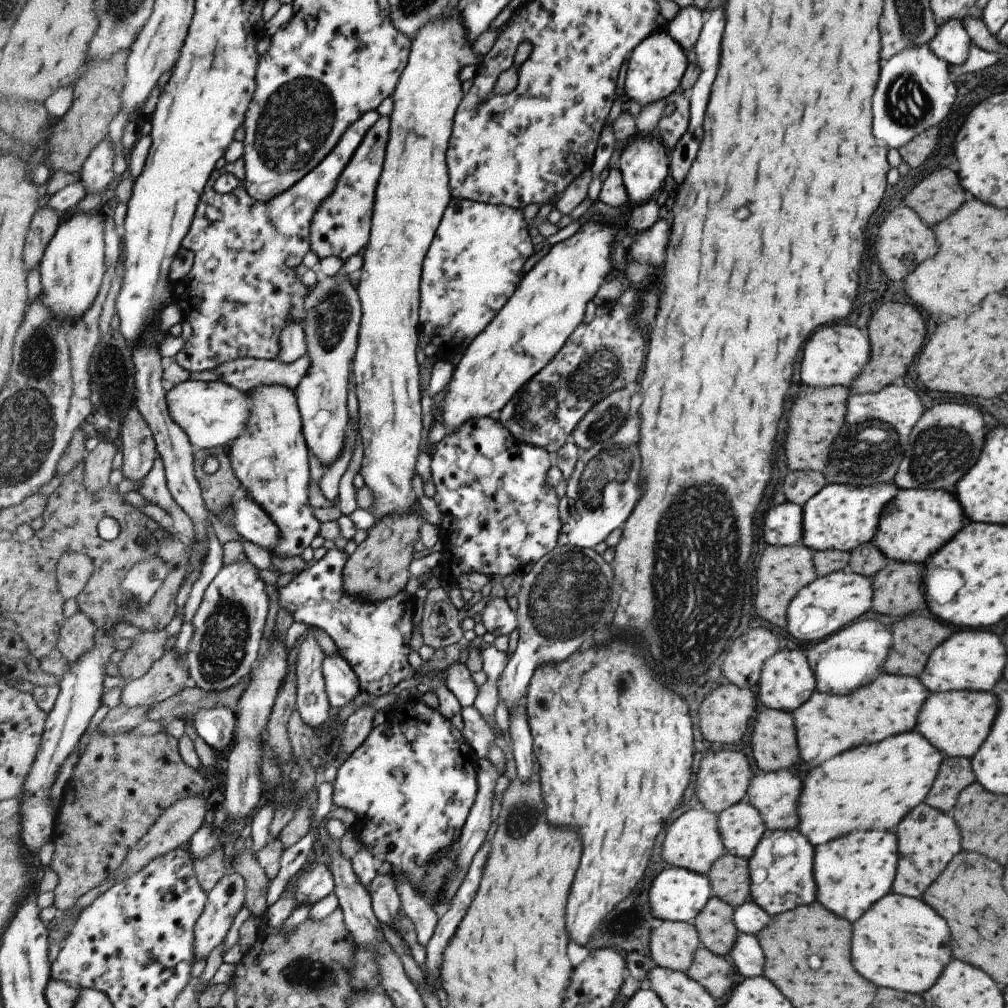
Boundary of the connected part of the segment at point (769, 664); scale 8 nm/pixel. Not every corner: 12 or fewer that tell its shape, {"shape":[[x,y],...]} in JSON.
{"shape":[[803,650],[762,662],[762,708],[791,713],[816,690]]}

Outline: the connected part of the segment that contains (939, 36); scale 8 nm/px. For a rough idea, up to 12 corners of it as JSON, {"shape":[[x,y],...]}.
{"shape":[[957,19],[938,25],[928,47],[962,65],[971,41]]}

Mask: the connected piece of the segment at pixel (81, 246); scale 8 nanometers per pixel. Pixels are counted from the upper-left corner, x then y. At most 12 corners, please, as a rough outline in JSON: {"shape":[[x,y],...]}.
{"shape":[[103,212],[64,217],[38,266],[63,322],[86,315],[107,272]]}

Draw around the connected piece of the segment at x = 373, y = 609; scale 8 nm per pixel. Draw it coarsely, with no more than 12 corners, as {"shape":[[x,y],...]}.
{"shape":[[329,549],[279,588],[279,606],[323,629],[360,690],[391,692],[409,663],[417,598],[346,591]]}

